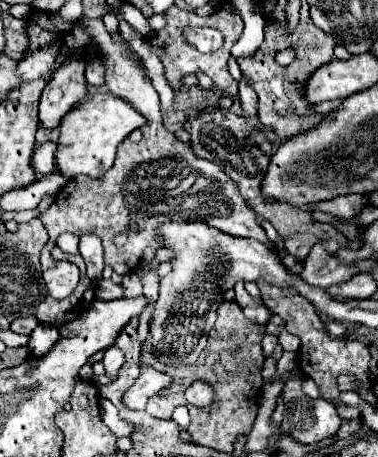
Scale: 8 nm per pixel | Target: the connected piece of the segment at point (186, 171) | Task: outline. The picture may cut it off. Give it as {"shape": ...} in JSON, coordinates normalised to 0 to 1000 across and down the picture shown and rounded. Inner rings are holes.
{"shape":[[[214,35],[204,48],[235,74],[251,114],[278,144],[278,188],[294,197],[294,206],[347,223],[389,258],[389,276],[373,280],[373,311],[315,315],[304,359],[272,389],[198,385],[146,429],[146,442],[98,473],[130,508],[124,538],[140,547],[151,538],[146,530],[156,512],[167,508],[188,508],[198,516],[251,512],[272,530],[278,578],[294,582],[299,595],[331,604],[341,595],[357,595],[384,543],[426,543],[415,525],[421,495],[452,481],[542,486],[548,495],[590,503],[611,516],[712,530],[701,503],[680,486],[680,468],[653,451],[653,442],[643,442],[643,429],[632,425],[622,398],[611,398],[611,389],[569,354],[516,346],[505,319],[474,311],[463,293],[431,276],[421,206],[378,166],[373,149],[362,149],[357,131],[331,123],[331,114],[304,101],[267,39]],[[347,490],[357,490],[357,503],[347,503]],[[315,512],[336,516],[336,530],[325,538],[310,538],[299,530]]]}

